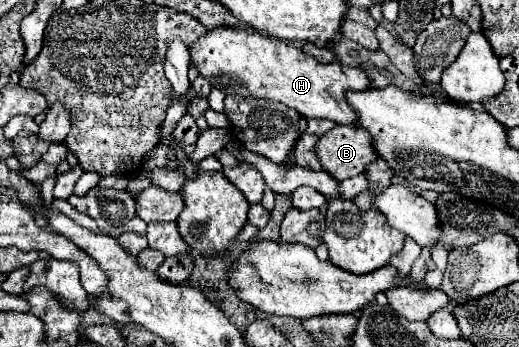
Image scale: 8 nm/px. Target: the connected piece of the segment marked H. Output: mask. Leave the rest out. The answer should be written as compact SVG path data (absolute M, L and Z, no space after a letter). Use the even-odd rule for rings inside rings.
M217 28L209 30L203 38L189 48L191 64L221 92L231 96L251 96L283 102L295 108L305 118L327 118L335 124L357 126L353 108L347 102L347 92L371 90L371 80L361 68L351 68L341 62L321 64L301 48L263 36L257 30Z

